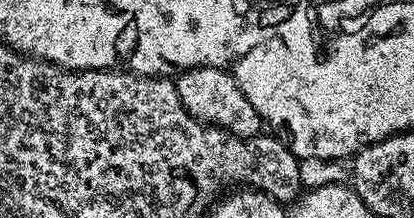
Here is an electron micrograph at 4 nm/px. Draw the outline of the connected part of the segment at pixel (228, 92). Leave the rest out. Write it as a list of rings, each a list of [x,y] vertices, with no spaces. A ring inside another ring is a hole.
[[[196,67],[185,69],[177,74],[174,81],[176,91],[180,95],[180,103],[198,121],[206,125],[215,125],[237,137],[257,137],[263,132],[262,116],[248,103],[248,95],[240,91],[236,79],[224,69],[216,67]]]

